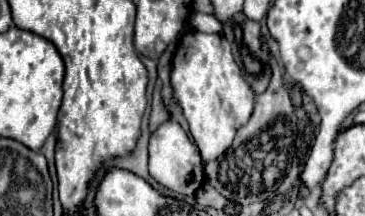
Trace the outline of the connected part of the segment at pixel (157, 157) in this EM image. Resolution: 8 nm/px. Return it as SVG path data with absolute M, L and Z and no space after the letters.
M173 119L161 123L149 139L149 175L165 189L181 195L195 195L205 183L205 163L199 155L199 149L189 141L183 127Z

